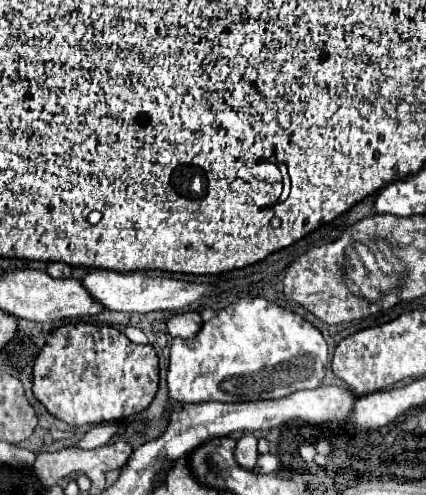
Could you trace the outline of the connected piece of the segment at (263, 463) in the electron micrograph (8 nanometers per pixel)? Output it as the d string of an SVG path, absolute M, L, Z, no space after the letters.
M265 453L265 455L259 455L257 465L255 465L255 473L275 473L277 467L279 467L277 457L271 453Z

